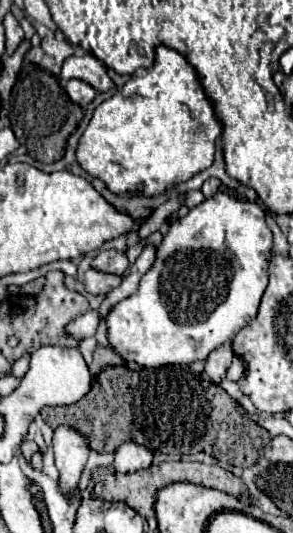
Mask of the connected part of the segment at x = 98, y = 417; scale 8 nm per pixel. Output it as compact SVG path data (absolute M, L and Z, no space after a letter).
M106 367L102 373L96 375L96 381L92 383L90 393L84 395L74 407L44 407L40 415L52 429L56 429L58 425L72 427L82 437L86 437L90 449L100 453L116 451L124 441L126 443L132 441L132 443L144 445L152 453L162 451L168 455L186 455L186 453L204 451L208 455L220 457L224 463L232 463L238 467L254 465L262 455L262 447L266 447L266 443L272 439L270 433L264 427L256 425L252 419L246 421L244 409L230 395L226 395L222 387L212 385L204 377L200 381L200 375L198 375L198 383L194 381L194 387L192 387L192 381L188 383L186 379L186 371L188 367L162 367L158 371L144 369L140 375L138 371L132 371L128 367Z

